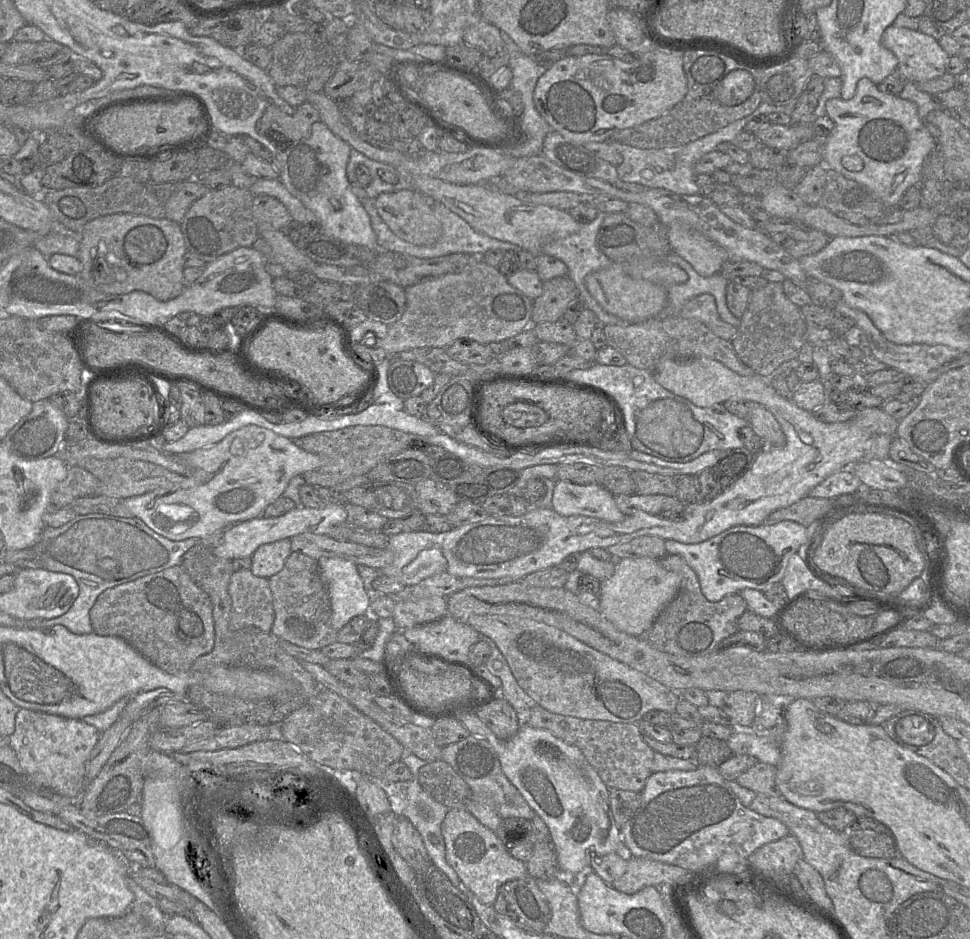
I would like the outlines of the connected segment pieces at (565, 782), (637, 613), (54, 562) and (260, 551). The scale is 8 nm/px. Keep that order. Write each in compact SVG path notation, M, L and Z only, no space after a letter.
M522 724L517 733L508 740L496 741L501 769L507 779L517 788L531 809L541 817L550 833L550 842L556 852L559 876L578 883L590 869L593 855L624 853L619 828L609 808L609 788L603 783L583 753L545 729Z
M649 557L616 560L614 574L601 581L598 610L618 630L628 635L637 637L649 629L681 588L681 575L664 569L658 560Z
M102 513L76 515L57 528L45 527L40 539L32 547L41 560L42 567L69 574L79 585L79 595L71 608L63 615L41 619L39 628L63 625L75 634L93 632L90 610L97 597L106 589L123 584L128 575L148 570L151 574L180 565L184 554L197 544L200 538L173 541L159 535L138 517L125 518Z
M289 538L262 544L251 556L250 571L255 576L268 579L282 570L291 552L291 540Z

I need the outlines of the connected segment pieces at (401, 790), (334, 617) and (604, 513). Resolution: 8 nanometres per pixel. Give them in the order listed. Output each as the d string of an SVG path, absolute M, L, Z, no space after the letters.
M406 752L401 758L401 761L410 769L412 776L408 781L391 782L384 785L384 791L387 793L391 804L391 811L396 816L406 817L412 825L414 825L423 839L424 846L434 866L441 870L450 882L464 895L466 895L466 885L460 880L459 876L448 864L445 857L445 843L441 832L441 825L449 811L449 808L434 800L419 783L419 770L428 762L420 759L411 752Z
M322 557L318 564L330 595L331 625L336 631L356 616L371 615L370 598L354 562L340 557Z
M555 480L552 509L561 516L587 516L607 522L620 522L625 515L617 508L614 495L601 484L577 485L568 481Z

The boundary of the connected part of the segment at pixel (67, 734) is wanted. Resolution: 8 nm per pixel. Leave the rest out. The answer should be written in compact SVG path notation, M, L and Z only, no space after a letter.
M20 708L15 719L15 731L9 736L9 746L36 787L44 787L67 798L79 799L86 785L86 761L100 733L96 727L82 719Z

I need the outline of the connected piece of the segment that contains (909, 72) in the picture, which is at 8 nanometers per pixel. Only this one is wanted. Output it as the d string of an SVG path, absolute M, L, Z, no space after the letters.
M891 25L884 30L881 44L897 57L897 70L908 82L928 81L946 73L950 56L928 34Z

